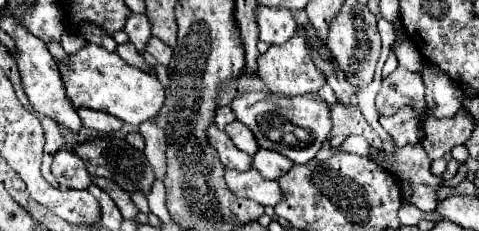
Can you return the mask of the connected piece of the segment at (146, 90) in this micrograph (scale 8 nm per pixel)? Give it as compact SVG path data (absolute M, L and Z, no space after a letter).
M84 43L80 51L68 55L64 65L58 61L58 71L64 81L66 97L76 109L96 109L110 113L126 123L140 125L142 121L152 119L164 105L164 87L156 75L138 67L130 67L116 53L110 53L96 43Z

